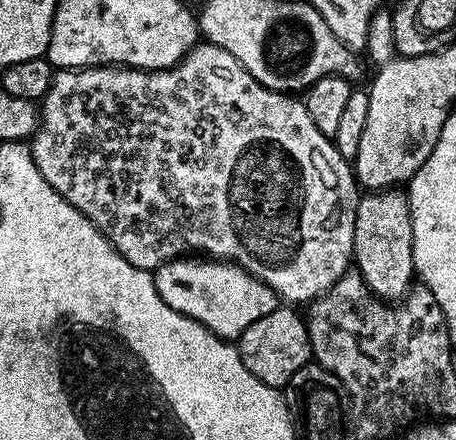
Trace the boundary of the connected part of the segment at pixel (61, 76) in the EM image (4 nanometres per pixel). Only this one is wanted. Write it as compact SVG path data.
M203 40L200 41L194 48L186 54L181 61L175 66L169 67L167 70L133 70L125 66L88 66L86 70L61 70L56 69L51 79L51 87L49 92L41 100L41 105L38 107L39 112L39 127L35 129L35 133L29 142L31 158L37 164L37 168L41 172L41 176L45 176L45 180L49 180L51 187L56 190L63 199L69 204L73 204L73 208L77 208L77 212L81 212L91 223L94 224L101 233L107 237L107 241L114 246L115 251L119 253L125 260L129 260L129 264L133 264L137 268L148 272L155 272L158 266L174 263L176 258L182 258L190 255L192 252L202 252L204 255L210 256L215 260L223 260L228 257L227 242L235 250L244 250L247 253L247 258L250 269L259 272L263 270L261 277L263 283L269 289L275 291L280 299L287 304L299 304L295 302L304 302L310 304L317 298L322 298L329 288L333 288L333 284L337 284L337 280L342 274L348 273L349 267L353 262L353 232L355 231L355 217L357 216L357 208L359 207L359 199L361 197L360 187L355 181L352 163L347 162L341 156L341 152L337 152L334 141L327 138L321 132L317 132L317 124L313 124L313 120L309 120L309 112L306 105L302 101L299 102L298 97L292 96L287 92L276 92L265 88L258 82L252 74L249 73L225 48L217 47L213 43Z

